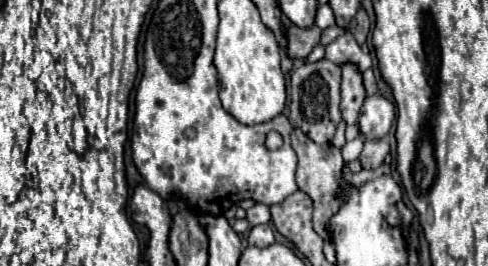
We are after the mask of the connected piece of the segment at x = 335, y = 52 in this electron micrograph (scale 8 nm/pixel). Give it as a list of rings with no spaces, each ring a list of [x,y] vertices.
[[[349,31],[339,35],[335,41],[331,41],[325,47],[325,59],[333,61],[335,65],[345,65],[345,63],[357,65],[359,71],[365,71],[371,67],[369,53],[361,51],[361,47],[357,45],[357,41],[353,39],[353,35]]]

